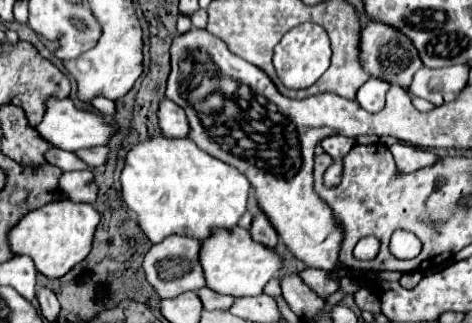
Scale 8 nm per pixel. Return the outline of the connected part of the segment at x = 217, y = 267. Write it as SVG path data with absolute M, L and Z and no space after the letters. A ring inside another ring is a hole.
M233 227L233 229L217 229L217 233L213 233L209 239L203 241L201 265L203 265L209 289L221 295L247 297L247 295L263 293L263 287L267 285L267 281L275 277L283 267L283 257L277 255L275 249L269 249L253 241L247 229Z

